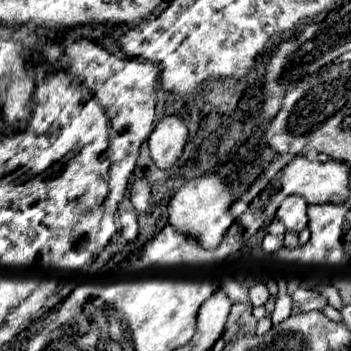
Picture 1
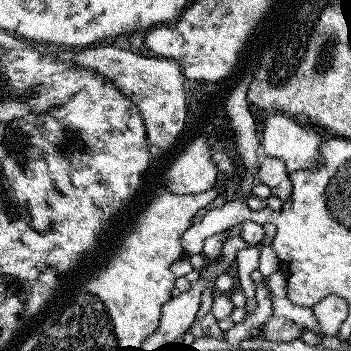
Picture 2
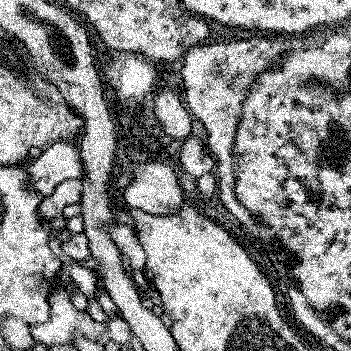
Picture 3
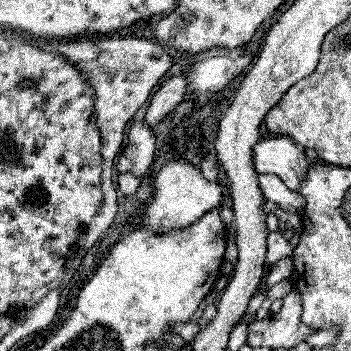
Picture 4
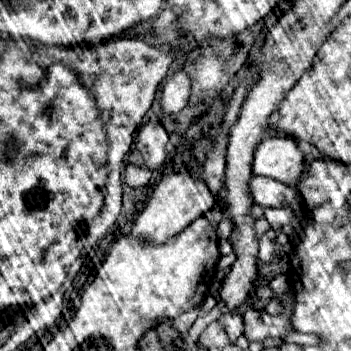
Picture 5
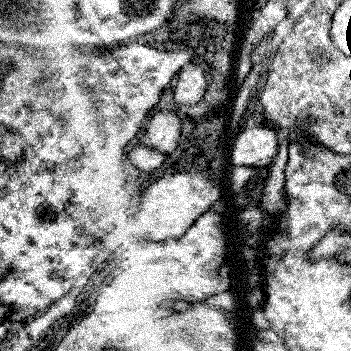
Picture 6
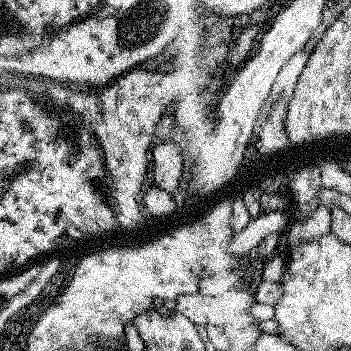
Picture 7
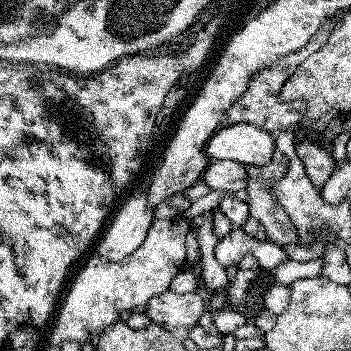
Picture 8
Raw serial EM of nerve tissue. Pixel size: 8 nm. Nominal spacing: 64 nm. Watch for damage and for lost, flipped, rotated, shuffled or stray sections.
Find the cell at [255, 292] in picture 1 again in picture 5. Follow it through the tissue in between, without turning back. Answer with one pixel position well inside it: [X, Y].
[232, 323]

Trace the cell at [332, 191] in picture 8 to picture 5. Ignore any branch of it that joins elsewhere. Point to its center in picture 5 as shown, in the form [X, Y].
[340, 106]

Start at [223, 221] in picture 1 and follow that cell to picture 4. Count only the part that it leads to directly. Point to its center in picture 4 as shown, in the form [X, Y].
[183, 191]

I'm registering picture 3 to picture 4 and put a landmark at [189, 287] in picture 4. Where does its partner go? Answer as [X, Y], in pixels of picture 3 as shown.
[168, 278]

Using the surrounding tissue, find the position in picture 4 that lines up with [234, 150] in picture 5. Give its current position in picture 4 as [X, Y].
[225, 145]

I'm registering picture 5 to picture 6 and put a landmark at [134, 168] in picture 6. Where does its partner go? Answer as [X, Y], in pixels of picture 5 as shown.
[129, 179]

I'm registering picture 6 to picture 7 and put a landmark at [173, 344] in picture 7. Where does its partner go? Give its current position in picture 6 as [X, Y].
[188, 340]

